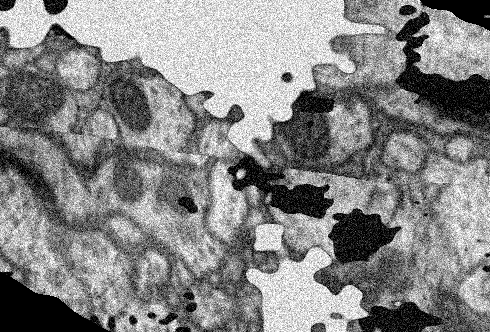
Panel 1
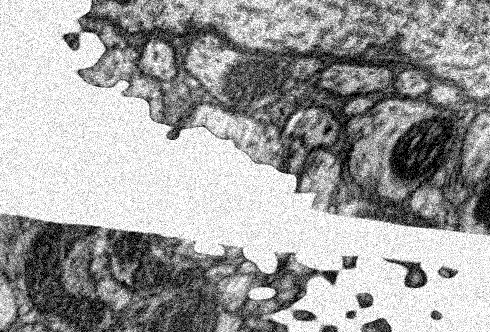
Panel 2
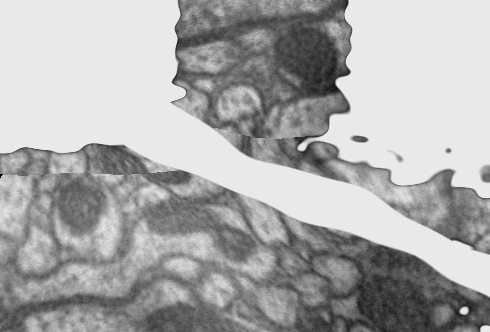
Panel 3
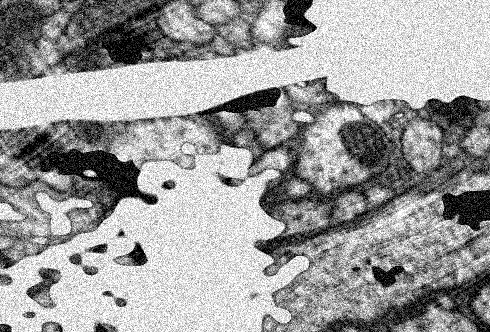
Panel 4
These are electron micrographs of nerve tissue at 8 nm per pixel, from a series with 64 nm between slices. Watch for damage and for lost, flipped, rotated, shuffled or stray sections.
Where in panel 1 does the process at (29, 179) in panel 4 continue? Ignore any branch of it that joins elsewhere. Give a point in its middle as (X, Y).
(477, 291)

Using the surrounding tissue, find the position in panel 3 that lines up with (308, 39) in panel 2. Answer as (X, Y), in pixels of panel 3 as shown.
(265, 1)

